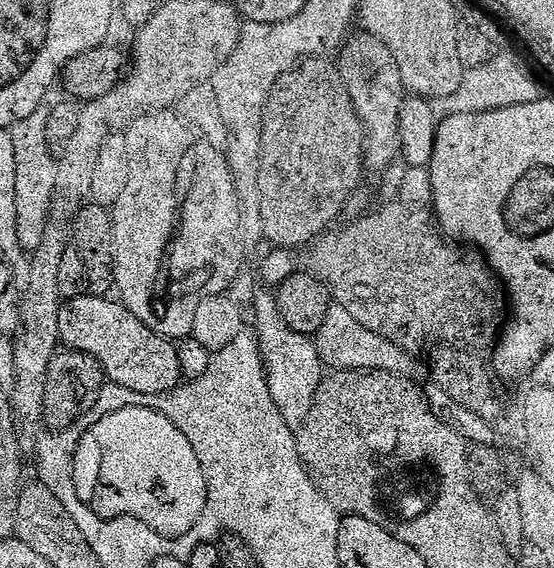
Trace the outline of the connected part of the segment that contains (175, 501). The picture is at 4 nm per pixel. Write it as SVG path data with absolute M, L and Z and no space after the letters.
M132 404L110 412L114 413L96 421L98 437L106 445L106 465L102 465L102 489L98 489L98 509L94 514L107 519L135 517L166 537L189 534L206 506L206 476L198 458L199 450L162 413Z

